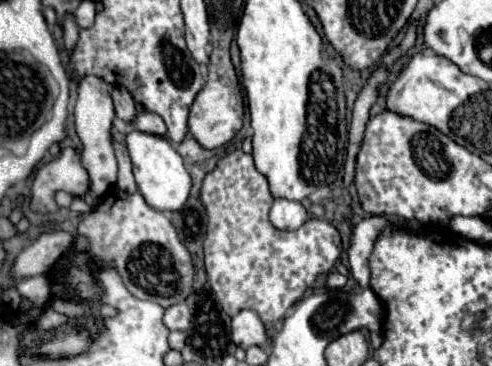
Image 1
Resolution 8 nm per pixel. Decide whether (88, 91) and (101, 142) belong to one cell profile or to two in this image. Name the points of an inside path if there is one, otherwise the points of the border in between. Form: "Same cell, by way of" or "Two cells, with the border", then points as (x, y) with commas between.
Same cell, by way of (96, 117)

